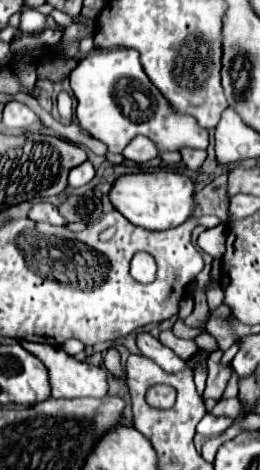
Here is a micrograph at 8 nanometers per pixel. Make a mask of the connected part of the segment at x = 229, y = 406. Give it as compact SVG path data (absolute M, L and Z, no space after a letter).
M222 398L214 410L212 410L214 416L226 416L226 418L232 418L232 420L238 420L240 418L240 400L238 398Z

